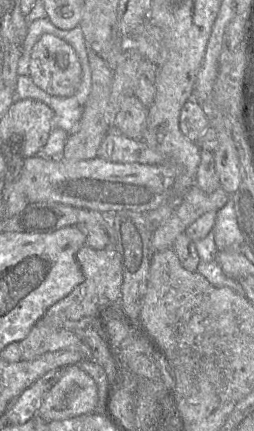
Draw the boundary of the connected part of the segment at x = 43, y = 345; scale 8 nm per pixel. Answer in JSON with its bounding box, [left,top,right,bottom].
[20,324,93,360]

